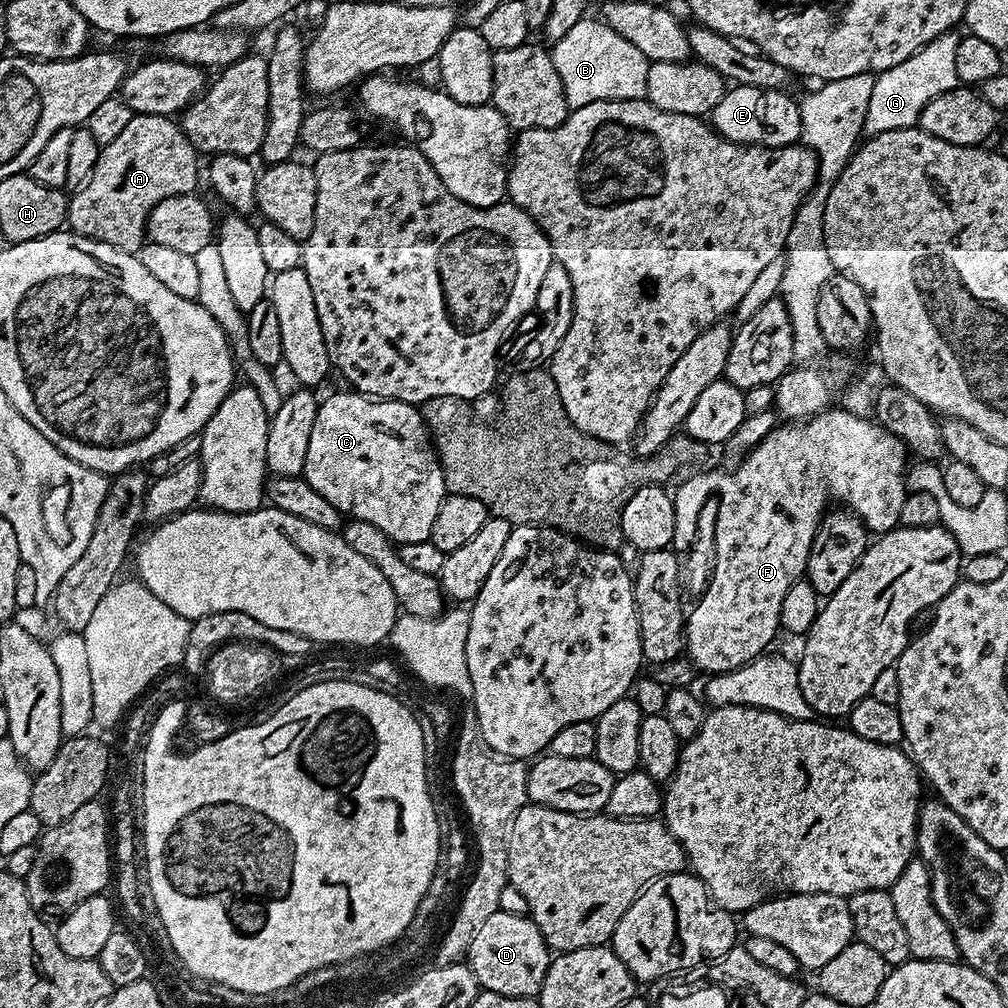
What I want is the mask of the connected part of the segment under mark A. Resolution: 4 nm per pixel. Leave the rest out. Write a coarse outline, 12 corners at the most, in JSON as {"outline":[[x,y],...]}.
{"outline":[[134,114],[69,199],[67,227],[124,252],[197,191],[175,119]]}

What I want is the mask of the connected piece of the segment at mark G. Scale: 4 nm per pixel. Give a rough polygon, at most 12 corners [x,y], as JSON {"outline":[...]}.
{"outline":[[955,31],[876,76],[863,135],[915,127],[959,87]]}

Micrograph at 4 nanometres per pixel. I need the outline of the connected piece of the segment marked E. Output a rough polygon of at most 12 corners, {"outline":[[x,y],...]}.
{"outline":[[735,85],[710,114],[738,144],[801,139],[797,101],[781,89]]}

